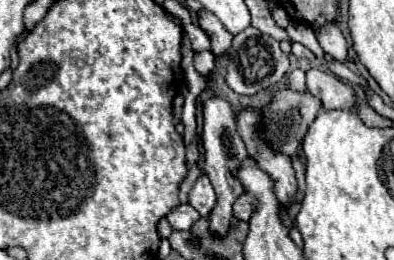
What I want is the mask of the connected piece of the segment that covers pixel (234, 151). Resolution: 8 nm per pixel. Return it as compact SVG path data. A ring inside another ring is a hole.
M211 98L203 104L203 148L205 148L205 162L203 162L203 172L209 176L215 194L217 194L217 204L209 216L211 222L211 234L227 234L227 226L235 226L239 222L233 214L233 202L245 192L243 184L235 176L239 166L243 166L243 160L247 158L247 150L237 134L235 128L235 112L231 110L229 102L223 98Z

